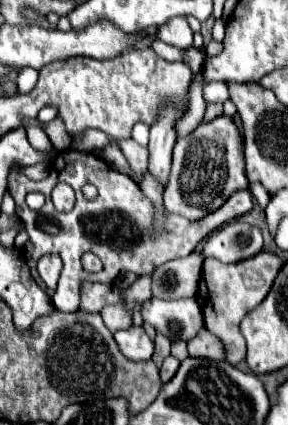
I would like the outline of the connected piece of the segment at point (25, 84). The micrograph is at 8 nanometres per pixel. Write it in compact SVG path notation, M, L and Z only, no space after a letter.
M31 67L19 69L16 83L20 94L29 93L38 80L39 72Z

